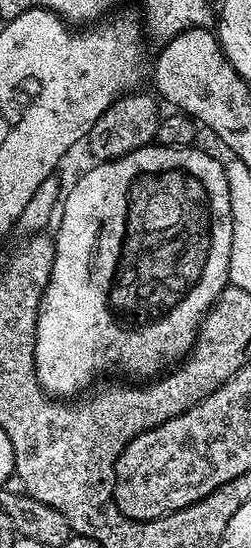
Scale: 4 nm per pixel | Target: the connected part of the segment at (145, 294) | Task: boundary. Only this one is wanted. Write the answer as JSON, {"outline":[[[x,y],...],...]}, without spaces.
{"outline":[[[150,144],[127,156],[117,158],[114,162],[93,164],[70,190],[68,187],[64,191],[63,201],[59,206],[59,221],[56,223],[57,234],[55,233],[53,238],[55,260],[51,264],[51,276],[47,280],[47,288],[39,304],[35,336],[37,379],[46,394],[62,400],[72,400],[86,388],[92,387],[93,377],[104,370],[118,370],[121,374],[130,374],[133,377],[130,379],[133,380],[149,380],[160,375],[166,368],[172,367],[192,350],[201,322],[215,304],[217,297],[230,285],[229,261],[233,235],[233,195],[227,188],[222,159],[212,158],[207,151],[197,149],[193,146],[171,148]]]}

